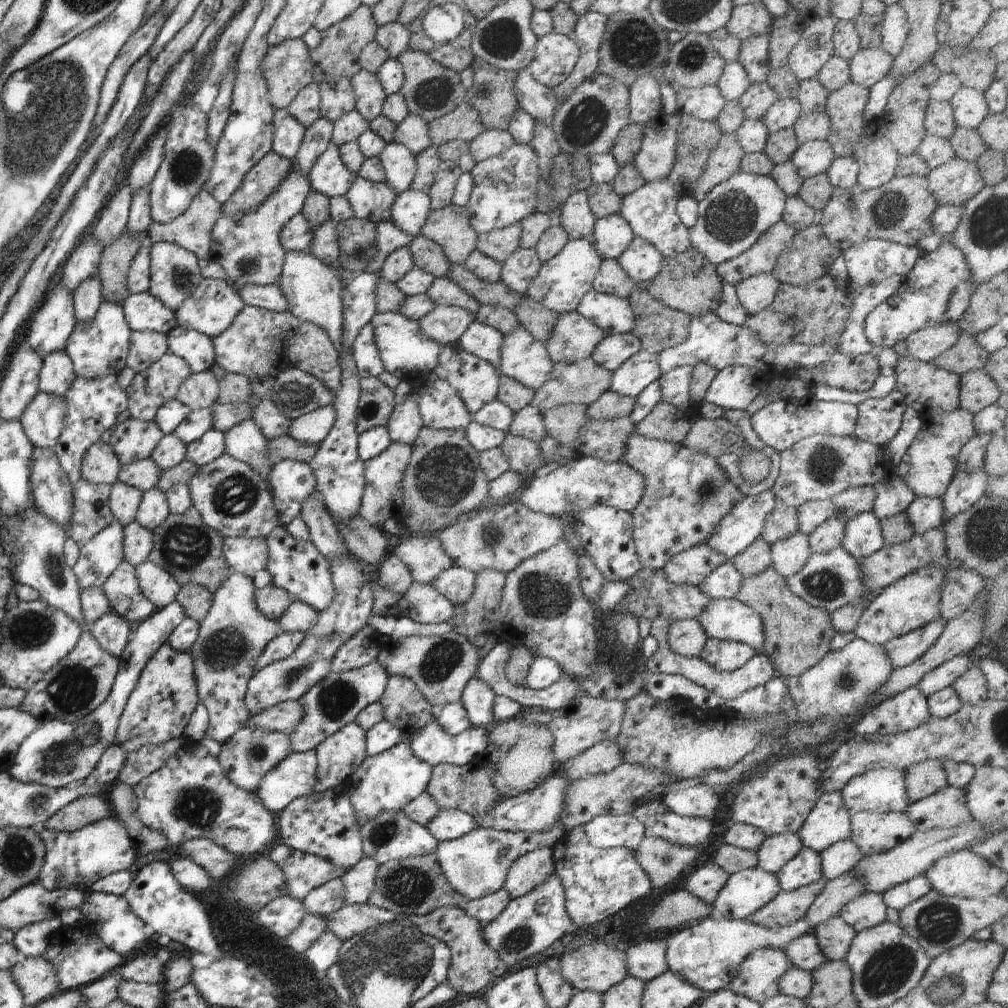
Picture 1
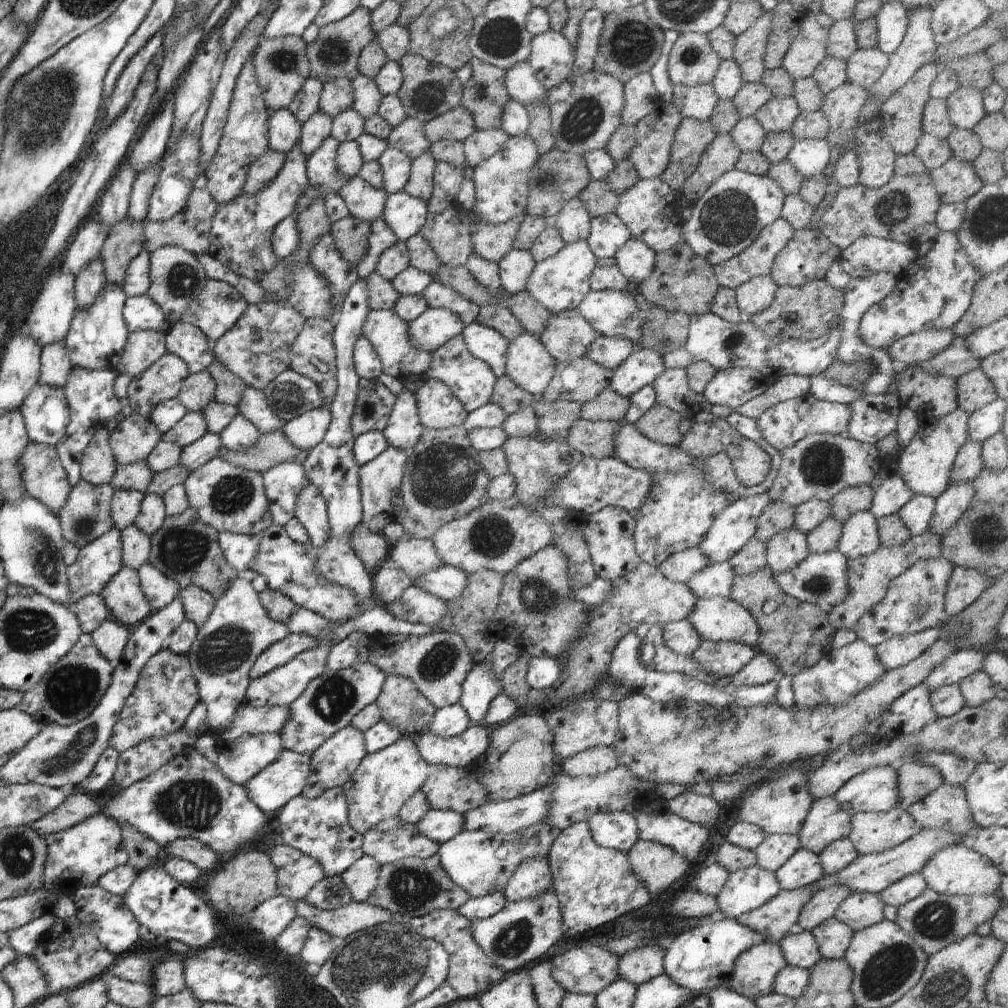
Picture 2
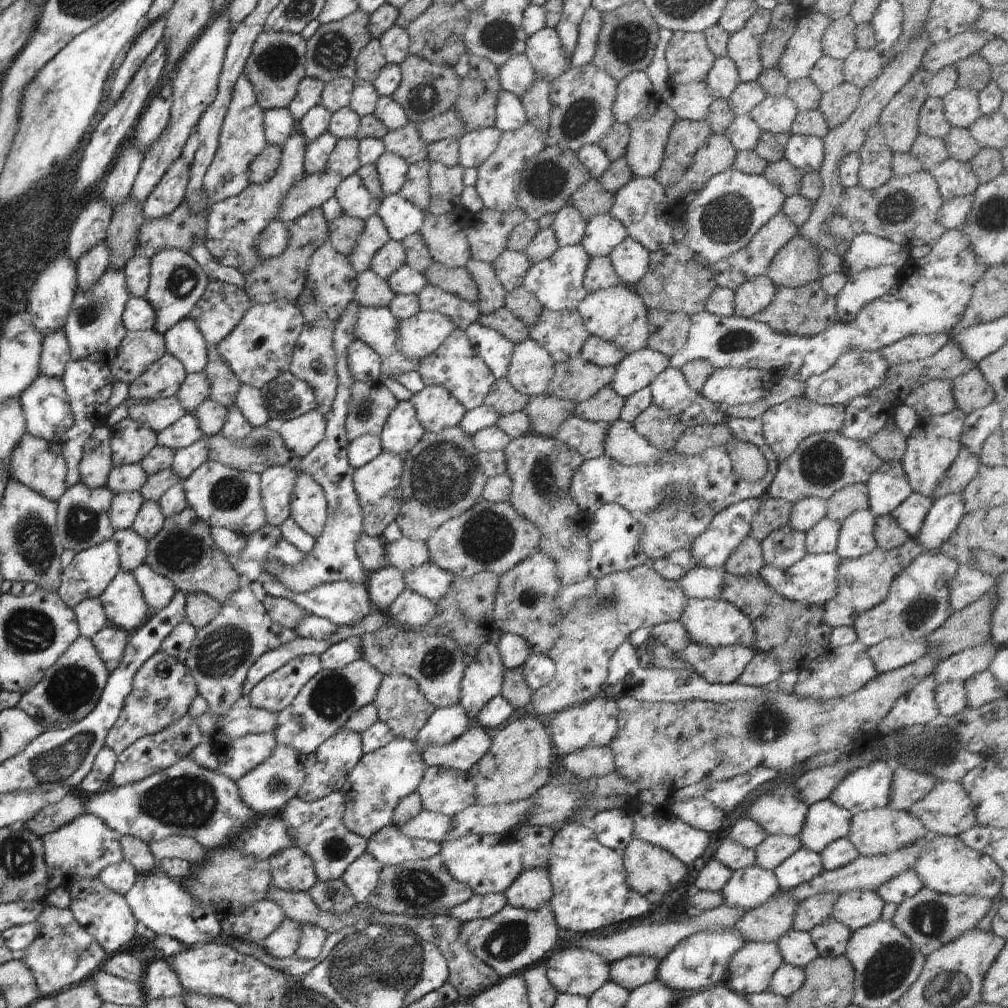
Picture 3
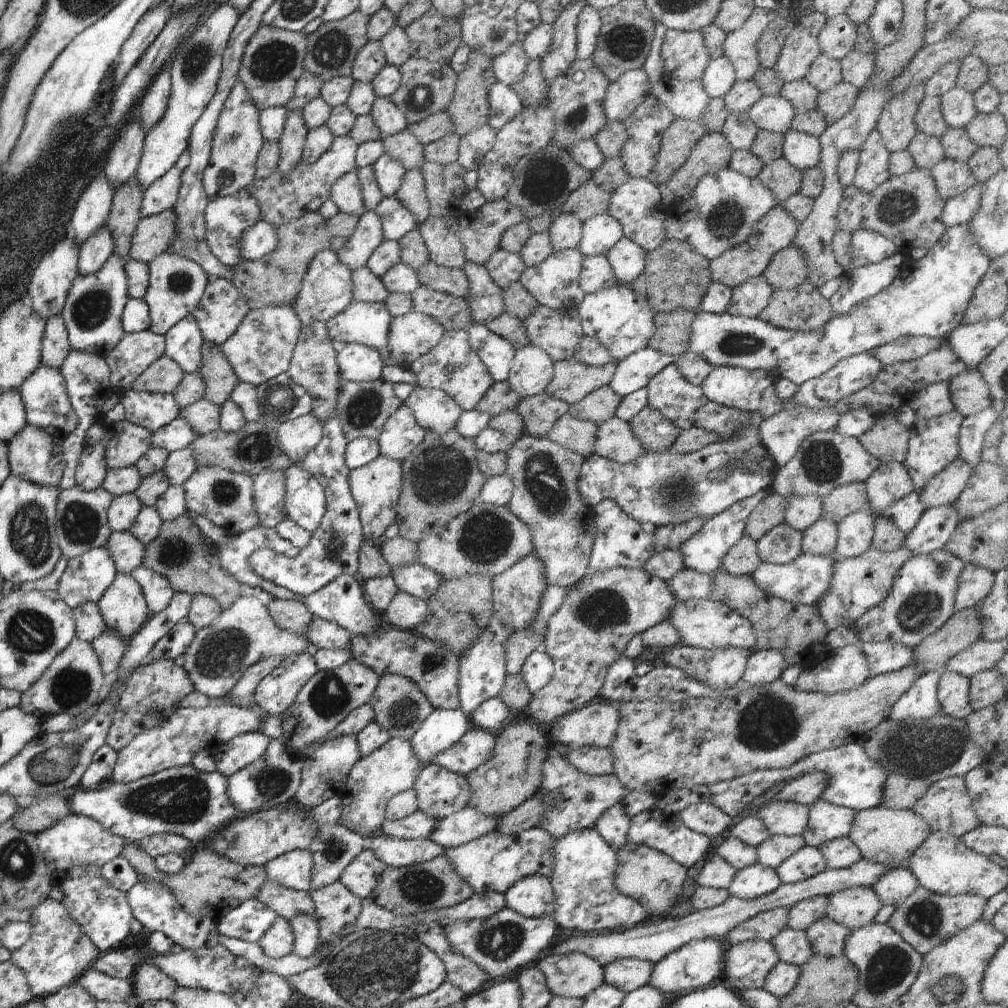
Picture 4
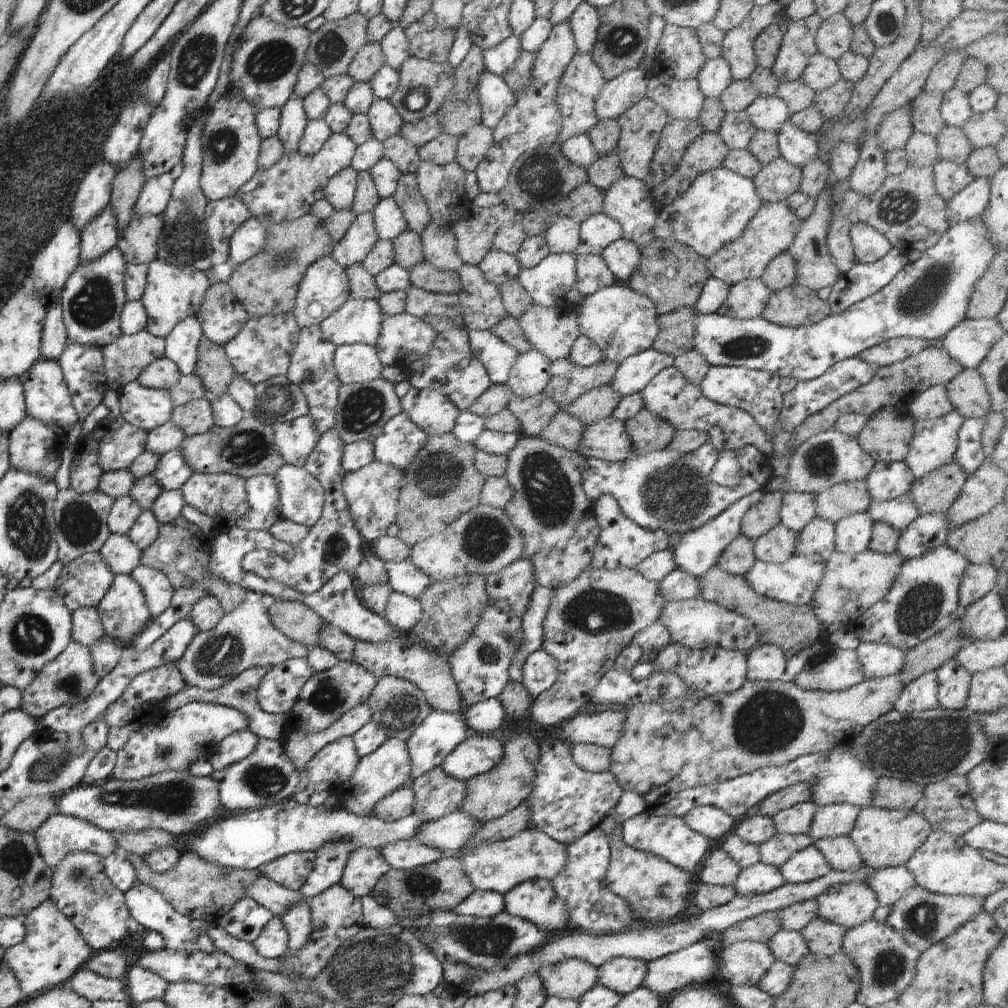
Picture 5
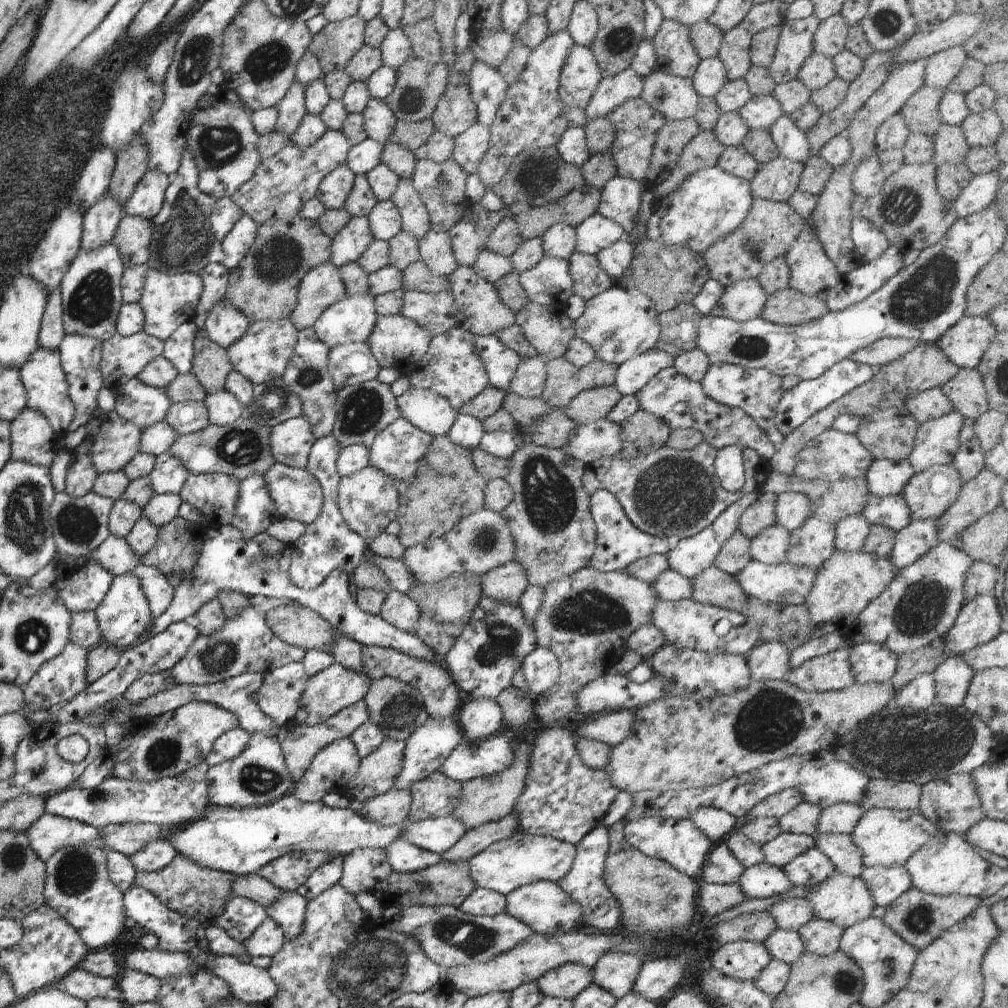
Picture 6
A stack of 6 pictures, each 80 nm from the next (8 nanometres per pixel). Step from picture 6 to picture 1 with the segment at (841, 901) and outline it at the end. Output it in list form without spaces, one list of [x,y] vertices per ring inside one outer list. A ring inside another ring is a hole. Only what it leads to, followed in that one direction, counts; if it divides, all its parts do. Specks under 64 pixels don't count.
[[[865,892],[848,901],[840,911],[841,919],[857,933],[887,920],[886,903],[880,893]]]

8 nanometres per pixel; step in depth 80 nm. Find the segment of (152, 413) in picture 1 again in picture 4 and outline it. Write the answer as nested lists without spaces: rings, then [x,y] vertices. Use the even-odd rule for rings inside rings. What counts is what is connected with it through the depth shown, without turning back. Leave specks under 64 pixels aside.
[[[165,354],[155,360],[136,378],[130,388],[151,393],[172,393],[184,378],[185,372]]]

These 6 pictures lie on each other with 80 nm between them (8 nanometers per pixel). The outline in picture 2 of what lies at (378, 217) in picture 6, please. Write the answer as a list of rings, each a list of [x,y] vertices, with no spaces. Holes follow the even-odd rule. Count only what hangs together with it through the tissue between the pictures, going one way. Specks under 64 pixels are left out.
[[[403,190],[398,191],[387,196],[381,217],[400,241],[407,241],[421,232],[429,212],[427,204]]]

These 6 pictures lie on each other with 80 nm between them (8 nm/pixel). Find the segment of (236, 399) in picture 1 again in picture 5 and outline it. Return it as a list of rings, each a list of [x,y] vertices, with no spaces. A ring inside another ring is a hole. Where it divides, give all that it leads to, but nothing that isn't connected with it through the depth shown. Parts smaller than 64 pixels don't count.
[[[206,335],[198,341],[198,356],[194,374],[205,388],[205,399],[212,402],[228,390],[228,385],[237,375],[223,346],[212,342]]]

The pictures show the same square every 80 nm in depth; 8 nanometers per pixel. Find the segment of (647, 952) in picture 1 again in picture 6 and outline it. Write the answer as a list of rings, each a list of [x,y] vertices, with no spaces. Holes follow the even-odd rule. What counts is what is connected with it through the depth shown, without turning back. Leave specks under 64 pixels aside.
[[[607,952],[591,968],[591,982],[621,999],[632,992],[642,962],[636,955]]]

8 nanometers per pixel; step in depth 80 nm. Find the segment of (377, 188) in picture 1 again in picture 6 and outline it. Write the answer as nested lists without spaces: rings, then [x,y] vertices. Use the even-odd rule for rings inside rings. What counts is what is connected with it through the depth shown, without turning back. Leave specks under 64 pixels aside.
[[[340,165],[320,181],[315,197],[326,209],[342,209],[356,177],[348,166]]]

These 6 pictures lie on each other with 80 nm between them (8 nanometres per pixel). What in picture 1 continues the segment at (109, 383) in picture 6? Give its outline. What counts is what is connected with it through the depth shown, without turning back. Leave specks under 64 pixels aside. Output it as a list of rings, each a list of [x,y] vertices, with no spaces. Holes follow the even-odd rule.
[[[132,331],[125,366],[139,373],[169,352],[168,335],[150,331]]]

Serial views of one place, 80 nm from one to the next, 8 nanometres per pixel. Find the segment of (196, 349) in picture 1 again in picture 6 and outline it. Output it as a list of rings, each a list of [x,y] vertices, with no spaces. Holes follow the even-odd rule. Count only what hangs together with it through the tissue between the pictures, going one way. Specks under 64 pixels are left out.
[[[194,322],[181,324],[165,341],[162,356],[166,357],[180,375],[190,373],[194,360],[194,340],[197,334]]]

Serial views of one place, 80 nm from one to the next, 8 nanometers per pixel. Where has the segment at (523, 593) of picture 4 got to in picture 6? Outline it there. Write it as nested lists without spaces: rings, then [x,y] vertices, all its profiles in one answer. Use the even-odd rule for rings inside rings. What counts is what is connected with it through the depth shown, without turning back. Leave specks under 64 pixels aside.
[[[512,560],[481,576],[484,597],[504,604],[519,604],[519,598],[529,585],[524,568]]]

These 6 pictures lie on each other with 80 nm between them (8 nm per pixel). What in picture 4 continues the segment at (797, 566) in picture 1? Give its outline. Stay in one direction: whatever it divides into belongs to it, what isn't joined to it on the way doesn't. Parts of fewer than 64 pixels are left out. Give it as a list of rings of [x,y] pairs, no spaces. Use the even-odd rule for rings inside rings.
[[[784,522],[757,540],[757,551],[762,561],[785,565],[802,554],[801,540],[802,533]]]

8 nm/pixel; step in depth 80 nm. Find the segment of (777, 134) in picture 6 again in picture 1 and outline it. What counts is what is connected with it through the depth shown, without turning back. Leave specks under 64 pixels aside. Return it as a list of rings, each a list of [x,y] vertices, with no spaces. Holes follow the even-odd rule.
[[[816,139],[799,144],[792,153],[791,161],[798,174],[805,180],[826,173],[835,158],[830,143]]]

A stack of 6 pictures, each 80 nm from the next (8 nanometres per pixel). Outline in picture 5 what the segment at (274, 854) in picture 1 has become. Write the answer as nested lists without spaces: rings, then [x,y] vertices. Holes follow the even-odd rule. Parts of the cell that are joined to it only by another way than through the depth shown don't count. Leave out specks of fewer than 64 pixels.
[[[293,852],[278,857],[276,860],[258,868],[262,877],[268,877],[280,886],[299,891],[314,864],[315,852]]]

